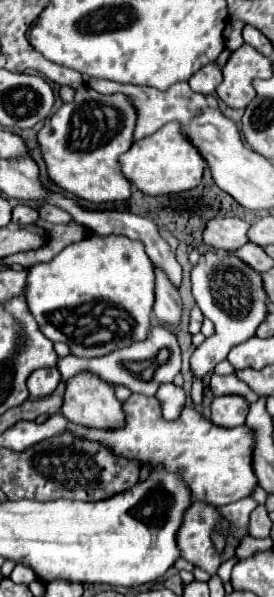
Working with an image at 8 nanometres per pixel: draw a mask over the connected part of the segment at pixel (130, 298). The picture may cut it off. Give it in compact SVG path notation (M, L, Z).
M89 235L77 243L67 245L59 255L55 255L47 265L37 263L29 267L25 301L35 317L41 333L51 341L61 341L69 345L75 357L103 357L115 349L143 341L151 327L151 309L155 301L153 293L155 271L139 241L131 241L123 235Z

